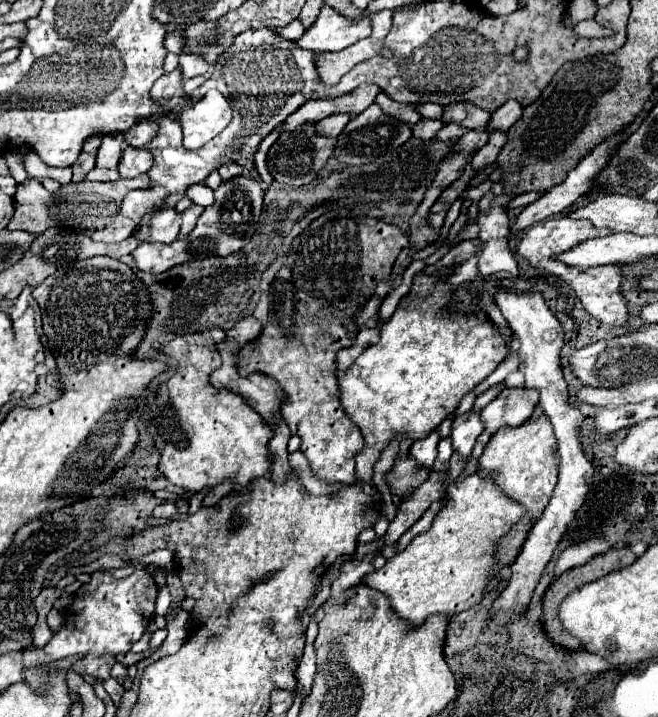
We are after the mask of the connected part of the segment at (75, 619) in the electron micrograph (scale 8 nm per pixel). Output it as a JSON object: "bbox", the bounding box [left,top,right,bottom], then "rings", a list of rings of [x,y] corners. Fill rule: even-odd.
{"bbox":[24,570,158,678],"rings":[[[98,570],[90,574],[90,582],[82,584],[78,588],[78,592],[74,594],[74,602],[70,604],[70,612],[72,616],[67,614],[64,620],[64,628],[60,632],[54,632],[52,640],[44,646],[44,648],[36,648],[34,644],[28,646],[24,650],[24,666],[32,668],[32,666],[46,666],[52,662],[58,662],[62,658],[68,656],[76,656],[76,662],[72,664],[72,668],[84,676],[84,674],[92,674],[94,678],[110,678],[110,668],[114,666],[114,658],[118,652],[128,652],[130,646],[134,642],[140,640],[140,636],[144,634],[144,630],[148,628],[148,624],[154,618],[154,602],[158,596],[158,586],[154,582],[154,578],[148,572],[134,572],[130,576],[126,576],[126,580],[118,580],[114,578],[108,570]]]}

